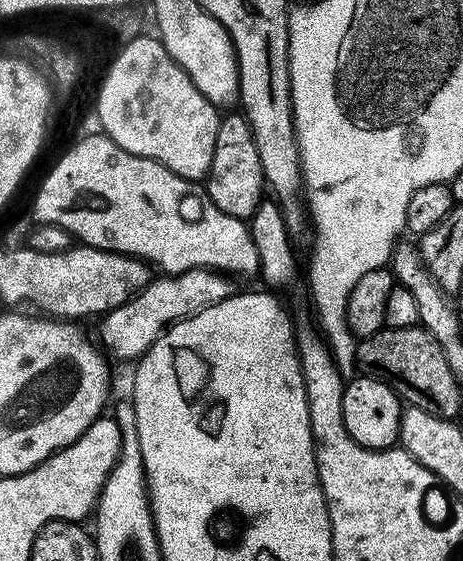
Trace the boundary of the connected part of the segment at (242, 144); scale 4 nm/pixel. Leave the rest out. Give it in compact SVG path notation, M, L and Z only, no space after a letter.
M224 114L220 117L213 148L213 161L210 162L206 175L206 191L210 202L214 202L214 206L218 206L222 214L230 214L230 218L238 218L245 222L251 221L260 201L265 199L266 185L262 158L258 158L258 146L254 146L254 134L243 114L236 116Z

